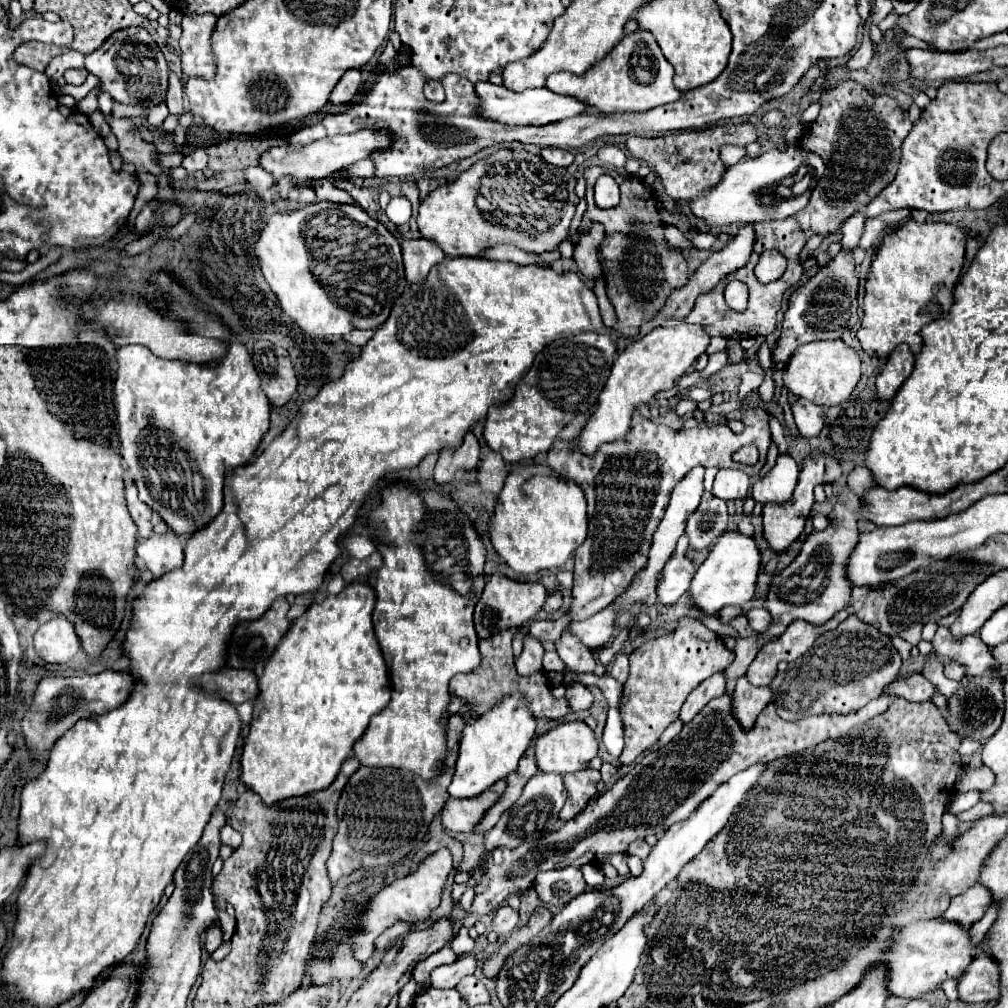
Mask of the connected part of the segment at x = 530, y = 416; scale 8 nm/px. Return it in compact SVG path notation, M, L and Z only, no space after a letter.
M598 332L560 338L548 344L534 358L526 376L516 384L514 398L506 406L488 412L484 440L490 450L500 454L508 464L532 460L540 452L548 452L558 432L596 404L598 394L608 380L614 356L616 344L610 336Z

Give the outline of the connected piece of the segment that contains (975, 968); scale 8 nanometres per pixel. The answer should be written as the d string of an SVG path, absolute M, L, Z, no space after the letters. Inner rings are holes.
M976 954L966 974L962 974L960 978L958 992L960 1000L970 1004L998 1000L998 966L994 966L994 958L986 954Z

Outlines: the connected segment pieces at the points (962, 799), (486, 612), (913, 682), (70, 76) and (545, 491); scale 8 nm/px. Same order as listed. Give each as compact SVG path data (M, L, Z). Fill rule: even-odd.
M970 790L970 792L960 792L960 794L954 794L952 798L950 798L950 802L948 802L948 810L952 810L952 812L964 812L964 810L968 810L968 808L972 808L978 800L980 800L980 794L982 792L978 792L978 790Z
M500 572L492 574L474 610L474 626L478 638L490 638L498 632L526 626L542 610L544 600L546 600L546 588L540 582L516 582Z
M920 672L910 674L906 680L904 678L894 680L884 692L890 692L894 696L902 696L910 702L928 702L938 694L938 690Z
M68 70L66 74L64 74L64 80L68 82L68 84L74 84L74 86L80 86L80 84L84 84L86 82L86 76L88 76L88 70Z
M536 464L530 466L514 466L508 472L504 488L498 496L494 516L490 522L490 538L494 550L504 558L504 562L516 574L536 574L546 568L560 568L572 556L572 552L586 540L588 536L588 518L586 518L586 496L582 488L572 480L538 474Z

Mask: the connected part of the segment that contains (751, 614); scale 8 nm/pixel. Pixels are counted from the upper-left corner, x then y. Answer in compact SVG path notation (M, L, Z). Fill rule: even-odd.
M754 606L750 608L748 612L748 622L750 626L756 630L756 632L766 632L770 628L770 612L760 608L760 606Z

